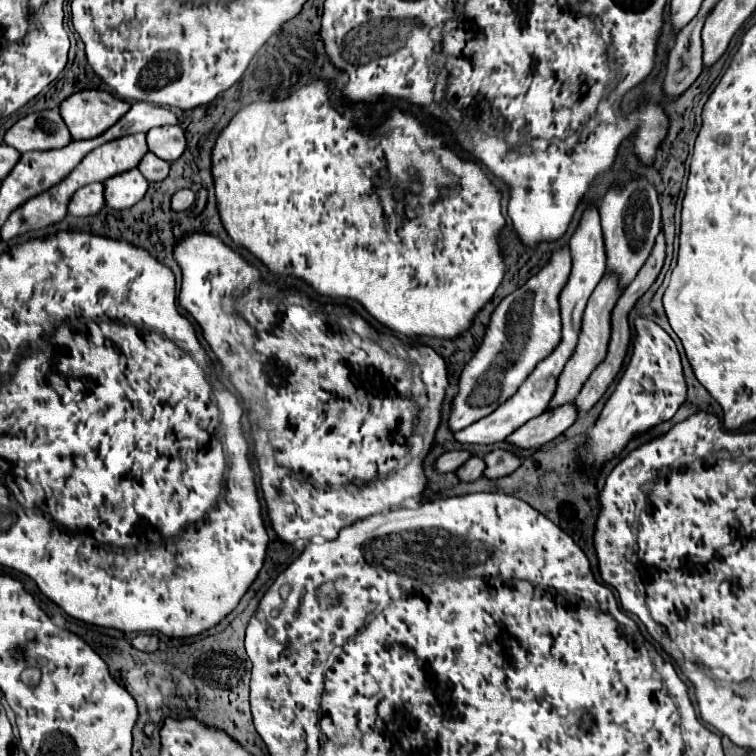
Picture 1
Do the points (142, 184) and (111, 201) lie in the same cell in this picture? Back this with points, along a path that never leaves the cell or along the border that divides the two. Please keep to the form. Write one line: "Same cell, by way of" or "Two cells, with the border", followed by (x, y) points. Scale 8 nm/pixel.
Same cell, by way of (120, 193)

